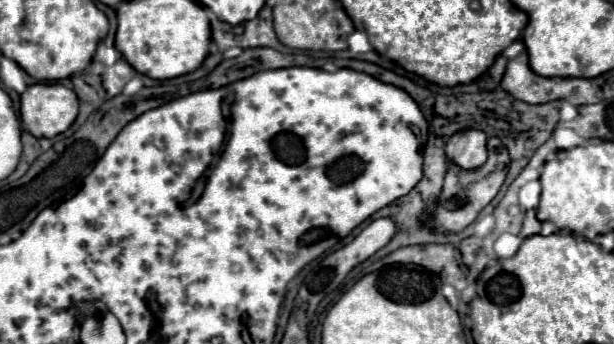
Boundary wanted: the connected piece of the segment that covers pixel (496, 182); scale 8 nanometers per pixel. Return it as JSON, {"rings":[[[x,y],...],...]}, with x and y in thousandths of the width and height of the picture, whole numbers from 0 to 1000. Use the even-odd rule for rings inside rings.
{"rings":[[[800,398],[793,410],[793,422],[796,422],[796,462],[777,497],[757,497],[757,491],[748,491],[741,474],[731,474],[731,491],[725,509],[725,538],[721,538],[718,578],[715,578],[718,596],[712,602],[712,613],[705,625],[705,660],[712,672],[731,672],[731,677],[754,672],[761,654],[767,654],[777,637],[783,608],[790,596],[796,596],[796,584],[816,549],[822,509],[829,497],[829,445],[826,445],[826,427],[809,398]],[[731,584],[741,596],[738,608],[731,608],[731,596],[728,596]]]}

